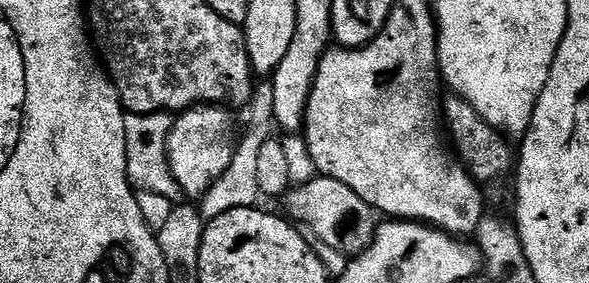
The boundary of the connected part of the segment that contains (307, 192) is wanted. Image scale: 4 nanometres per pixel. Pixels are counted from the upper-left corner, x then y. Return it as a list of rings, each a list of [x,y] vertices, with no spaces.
[[[318,174],[306,184],[291,187],[284,197],[284,203],[287,212],[285,215],[295,225],[307,224],[314,231],[314,240],[332,246],[332,250],[347,258],[360,255],[373,241],[376,221],[374,222],[375,213],[371,205],[364,203],[360,194],[348,190],[344,182],[336,182],[336,178]]]

